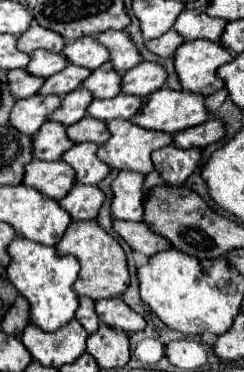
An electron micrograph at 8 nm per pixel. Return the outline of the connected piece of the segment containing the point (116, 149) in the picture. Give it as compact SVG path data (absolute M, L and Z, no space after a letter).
M127 119L109 121L107 131L111 133L111 137L105 145L97 149L97 157L105 161L105 165L109 165L111 169L137 171L143 175L153 171L151 151L173 141L169 133L147 131L129 123Z

